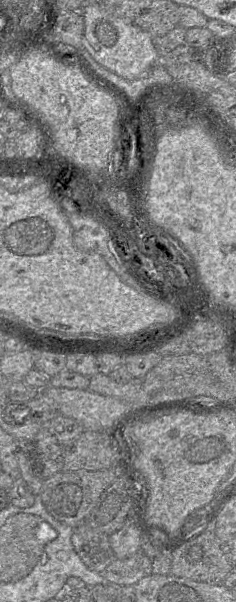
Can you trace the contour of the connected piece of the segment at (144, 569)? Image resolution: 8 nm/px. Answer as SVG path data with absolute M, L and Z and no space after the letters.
M140 549L129 558L115 558L102 574L114 586L134 586L142 578L153 574L152 559Z

